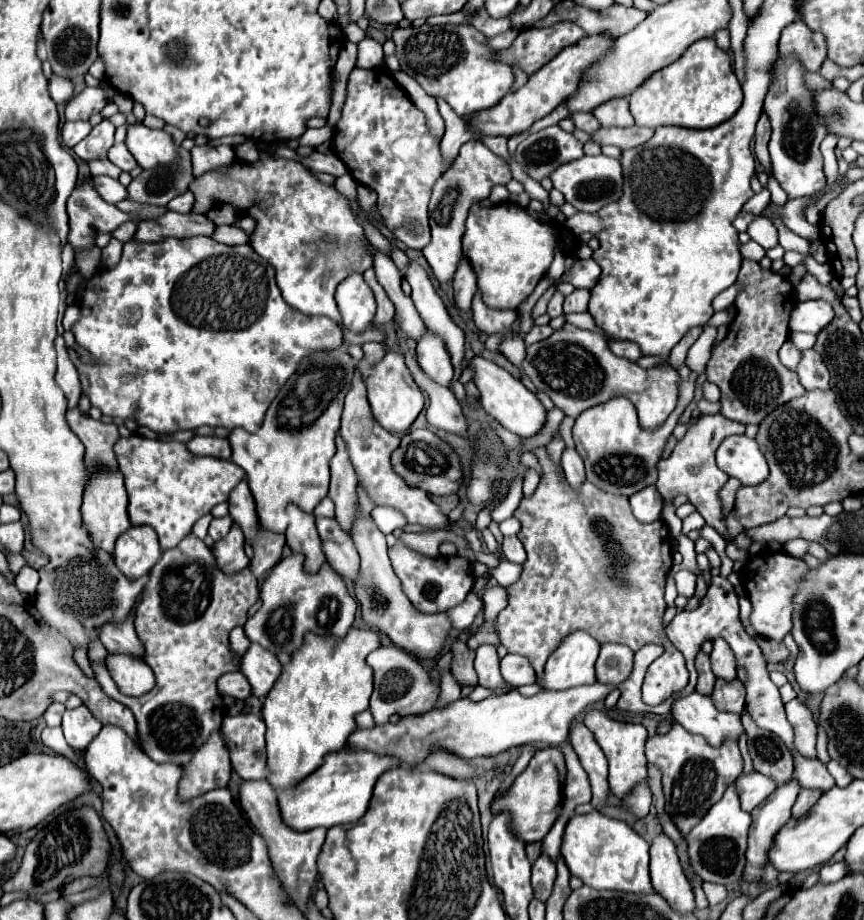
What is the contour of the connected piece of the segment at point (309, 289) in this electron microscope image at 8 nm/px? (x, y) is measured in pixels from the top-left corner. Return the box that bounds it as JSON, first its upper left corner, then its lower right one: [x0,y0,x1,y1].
[190,157,374,321]

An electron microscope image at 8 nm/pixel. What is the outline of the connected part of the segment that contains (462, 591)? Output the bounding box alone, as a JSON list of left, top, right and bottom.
[390,541,474,613]

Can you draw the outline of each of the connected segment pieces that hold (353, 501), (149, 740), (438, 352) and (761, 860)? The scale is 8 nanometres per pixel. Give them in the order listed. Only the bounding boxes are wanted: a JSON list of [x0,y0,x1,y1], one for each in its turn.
[[328,435,358,535],[92,533,258,767],[418,333,454,387],[746,781,800,881]]

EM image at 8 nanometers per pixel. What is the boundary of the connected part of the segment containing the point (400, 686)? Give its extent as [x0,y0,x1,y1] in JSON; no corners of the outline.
[366,645,440,725]

